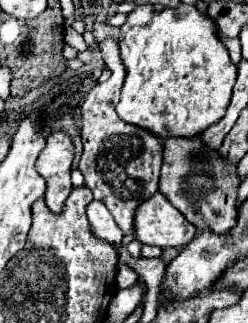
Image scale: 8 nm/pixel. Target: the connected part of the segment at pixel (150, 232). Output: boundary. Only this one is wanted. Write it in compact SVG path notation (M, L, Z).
M156 193L136 209L136 239L156 247L182 247L196 235L196 227L172 207L172 203Z

